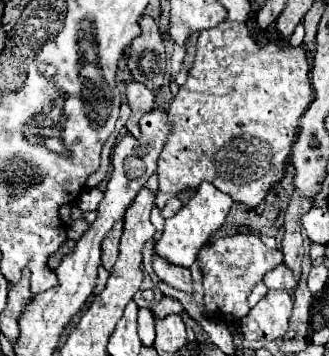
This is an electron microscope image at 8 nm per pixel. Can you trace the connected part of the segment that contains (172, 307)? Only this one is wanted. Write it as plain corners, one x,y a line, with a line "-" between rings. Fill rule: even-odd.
162,297
162,301
152,307
152,313
158,319
164,319
164,315
172,315
172,313
180,313
180,311
182,311
182,305
176,299
170,299
170,297

